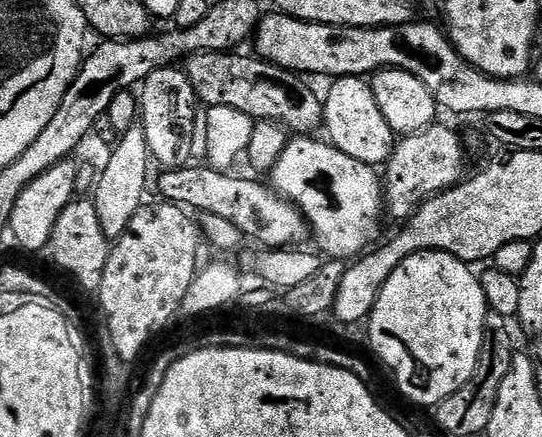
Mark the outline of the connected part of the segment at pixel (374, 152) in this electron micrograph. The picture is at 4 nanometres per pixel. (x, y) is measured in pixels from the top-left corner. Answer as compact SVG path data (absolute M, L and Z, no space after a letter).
M343 76L330 84L333 85L330 86L329 93L324 93L323 96L323 128L324 131L329 131L328 143L364 164L384 165L394 150L395 134L391 126L387 126L387 118L383 118L379 102L375 102L372 83L359 76Z

